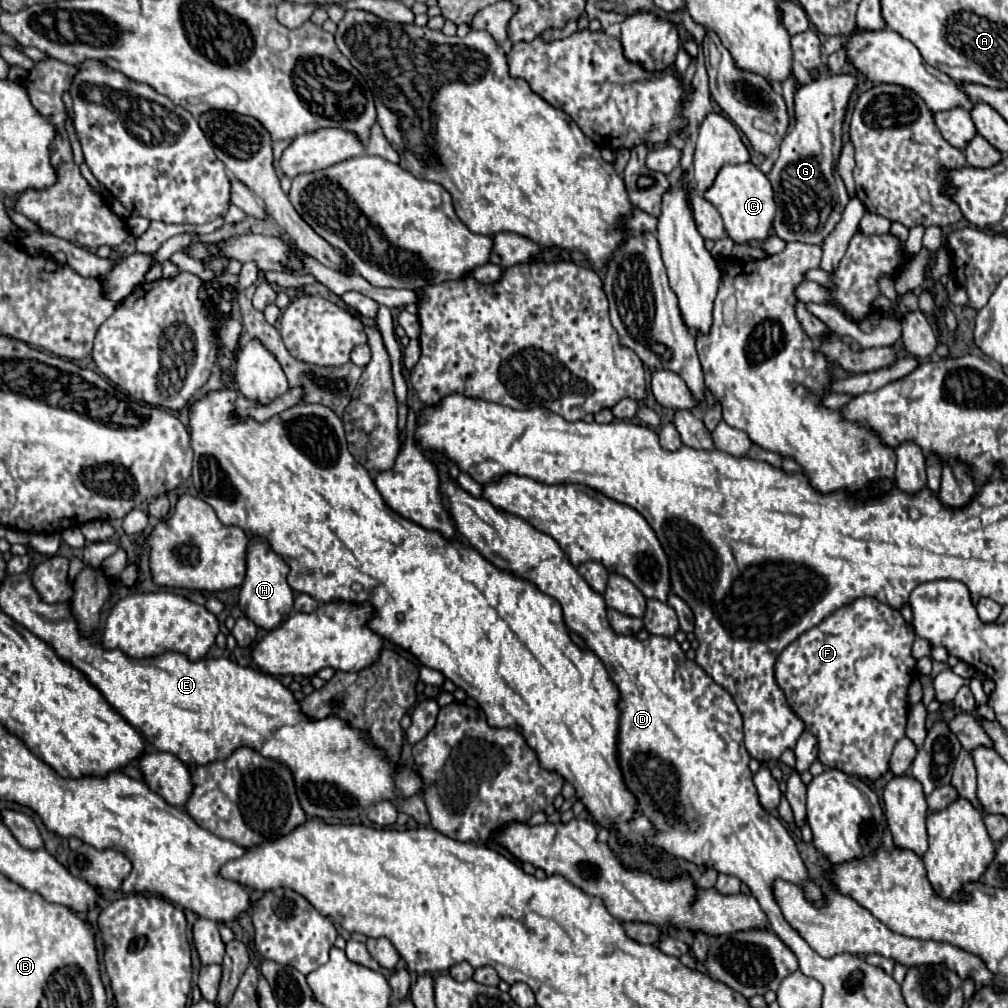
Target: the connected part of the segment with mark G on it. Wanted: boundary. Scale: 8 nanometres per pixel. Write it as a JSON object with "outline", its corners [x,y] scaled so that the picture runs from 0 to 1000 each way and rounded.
{"outline":[[[817,63],[804,82],[794,82],[788,92],[790,122],[774,142],[772,158],[762,172],[768,188],[772,213],[768,229],[778,239],[815,241],[823,227],[831,221],[837,203],[841,201],[839,184],[831,172],[831,158],[835,150],[835,124],[843,94],[851,78],[845,72],[823,72]]]}

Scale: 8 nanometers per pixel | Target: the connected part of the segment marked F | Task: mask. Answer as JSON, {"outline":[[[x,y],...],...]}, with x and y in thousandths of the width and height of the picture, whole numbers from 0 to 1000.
{"outline":[[[855,592],[802,624],[776,646],[770,658],[770,676],[780,688],[788,707],[800,717],[800,723],[812,731],[812,753],[819,761],[863,773],[881,765],[885,743],[897,731],[901,680],[909,672],[909,656],[903,650],[905,638],[907,626],[899,620],[893,606],[871,598],[871,594]]]}

